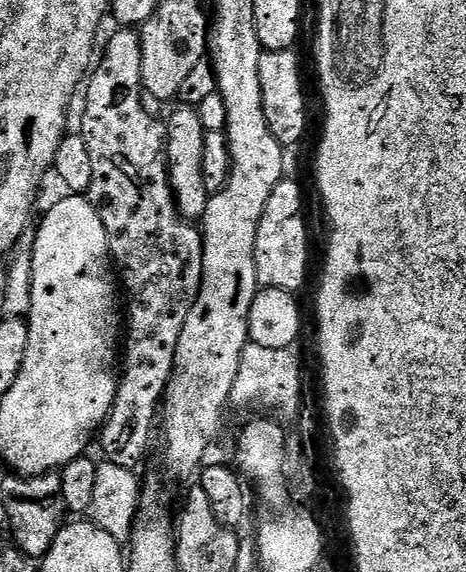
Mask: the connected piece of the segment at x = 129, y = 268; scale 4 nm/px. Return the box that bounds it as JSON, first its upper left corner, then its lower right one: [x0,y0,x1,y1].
[78,29,204,469]

